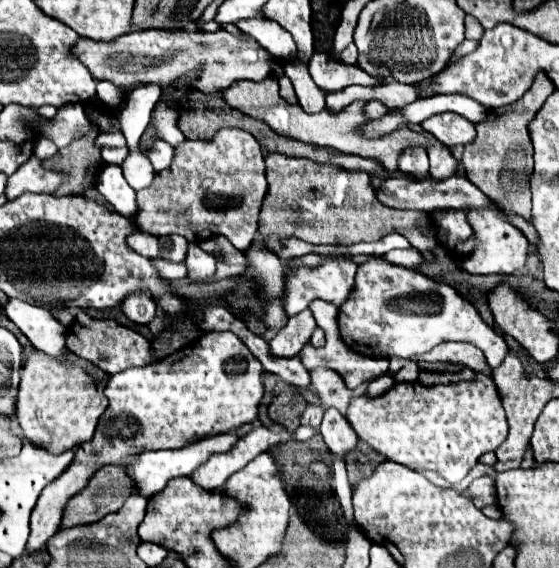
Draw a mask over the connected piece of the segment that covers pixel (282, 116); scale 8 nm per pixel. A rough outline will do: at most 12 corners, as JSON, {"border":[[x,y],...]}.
{"border":[[276,77],[238,81],[226,103],[276,133],[378,161],[388,173],[424,133],[368,139],[366,101],[314,115],[286,103]]}

